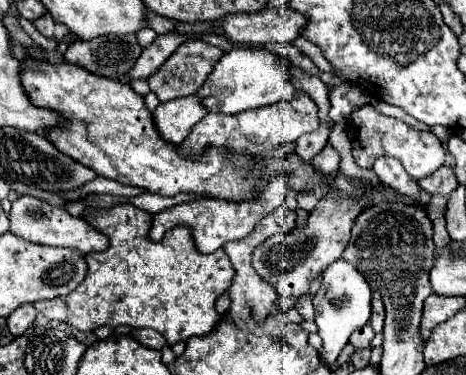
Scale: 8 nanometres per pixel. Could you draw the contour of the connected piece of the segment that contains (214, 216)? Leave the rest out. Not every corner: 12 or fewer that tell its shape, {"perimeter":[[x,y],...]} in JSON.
{"perimeter":[[290,174],[254,200],[192,200],[154,214],[150,240],[186,226],[210,254],[284,204]]}

